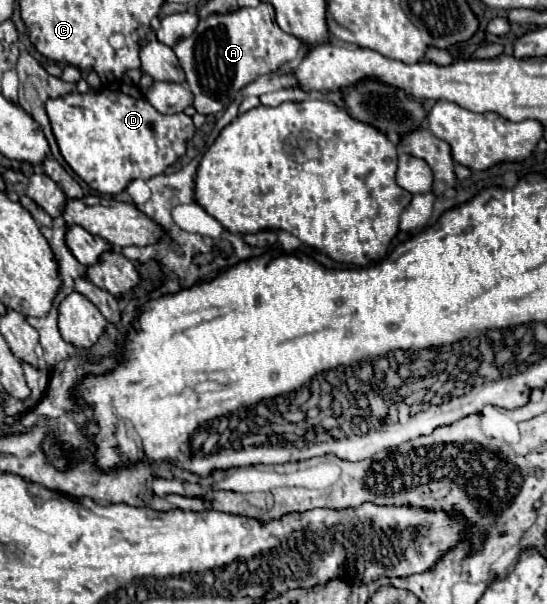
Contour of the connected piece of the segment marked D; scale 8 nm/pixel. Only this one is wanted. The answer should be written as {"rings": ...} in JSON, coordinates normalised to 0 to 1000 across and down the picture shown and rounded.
{"rings":[[[210,134],[185,151],[170,151],[155,157],[133,151],[119,161],[90,164],[82,174],[86,174],[86,190],[115,263],[137,283],[141,293],[148,293],[170,316],[185,323],[214,323],[229,316],[229,310],[243,296],[269,300],[298,286],[338,253],[342,233],[356,220],[349,194],[342,194],[338,187],[324,187],[324,190],[291,187],[283,177],[276,177],[276,171],[247,141],[232,141],[225,134]]]}

